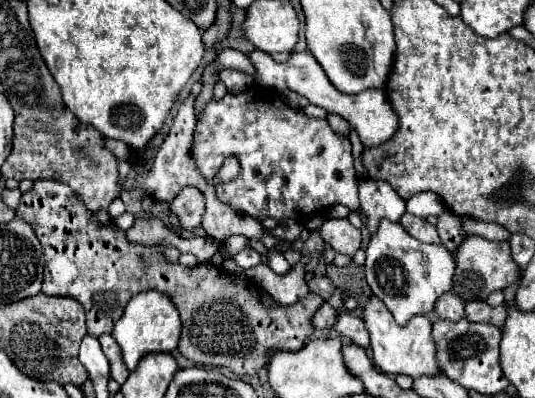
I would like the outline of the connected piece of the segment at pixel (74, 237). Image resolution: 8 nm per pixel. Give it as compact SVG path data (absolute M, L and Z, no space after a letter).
M36 180L32 190L24 192L20 204L16 208L16 216L28 222L38 236L44 256L46 256L46 270L42 282L42 294L48 296L70 296L78 298L86 310L86 328L88 334L100 338L102 334L110 334L118 318L122 316L128 300L142 292L142 290L160 290L172 298L176 304L180 318L182 318L182 338L178 350L192 362L206 364L206 366L224 366L236 374L256 374L264 366L266 350L300 350L304 342L314 332L312 328L312 314L324 302L318 294L308 294L294 306L276 306L272 310L264 308L258 298L258 288L254 284L246 284L240 278L226 274L222 268L216 268L208 262L198 264L196 268L184 268L180 264L168 264L156 246L132 246L126 240L126 234L112 224L100 226L92 220L92 212L80 204L80 200L72 194L72 190L54 180Z

